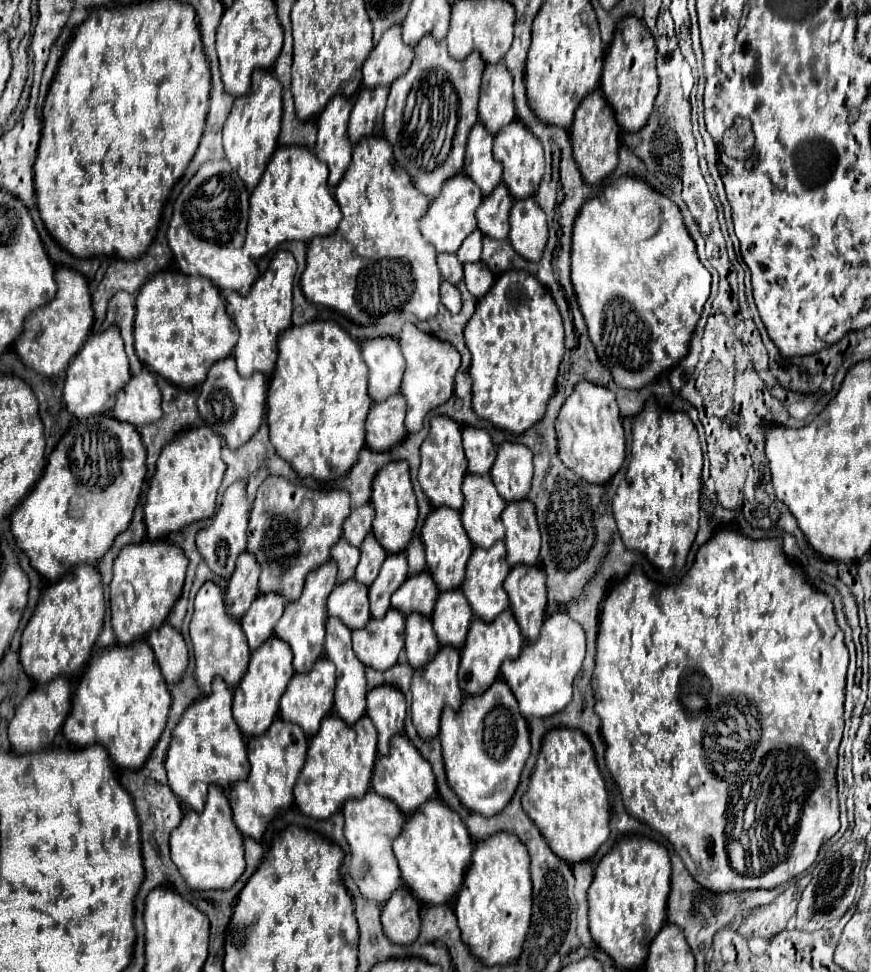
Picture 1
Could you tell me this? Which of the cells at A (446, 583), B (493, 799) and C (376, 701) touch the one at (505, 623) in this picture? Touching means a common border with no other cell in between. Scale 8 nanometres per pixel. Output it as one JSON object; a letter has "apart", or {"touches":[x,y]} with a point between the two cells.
{"A":"apart","B":{"touches":[483,691]},"C":"apart"}

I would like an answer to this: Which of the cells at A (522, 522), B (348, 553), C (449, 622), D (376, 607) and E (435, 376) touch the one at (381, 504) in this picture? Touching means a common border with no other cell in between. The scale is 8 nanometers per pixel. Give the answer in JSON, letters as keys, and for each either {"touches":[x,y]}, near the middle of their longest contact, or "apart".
{"A":"apart","B":"apart","C":"apart","D":{"touches":[395,552]},"E":"apart"}

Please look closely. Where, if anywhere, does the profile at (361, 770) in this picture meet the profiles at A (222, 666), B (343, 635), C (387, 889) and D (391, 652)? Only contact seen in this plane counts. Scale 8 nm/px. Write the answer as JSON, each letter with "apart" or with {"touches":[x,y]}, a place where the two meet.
{"A":"apart","B":{"touches":[346,721]},"C":{"touches":[354,797]},"D":"apart"}

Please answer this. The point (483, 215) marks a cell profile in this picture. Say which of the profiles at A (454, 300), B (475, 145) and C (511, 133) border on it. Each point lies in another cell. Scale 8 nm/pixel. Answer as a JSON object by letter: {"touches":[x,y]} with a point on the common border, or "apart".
{"A":"apart","B":{"touches":[493,190]},"C":{"touches":[508,190]}}

